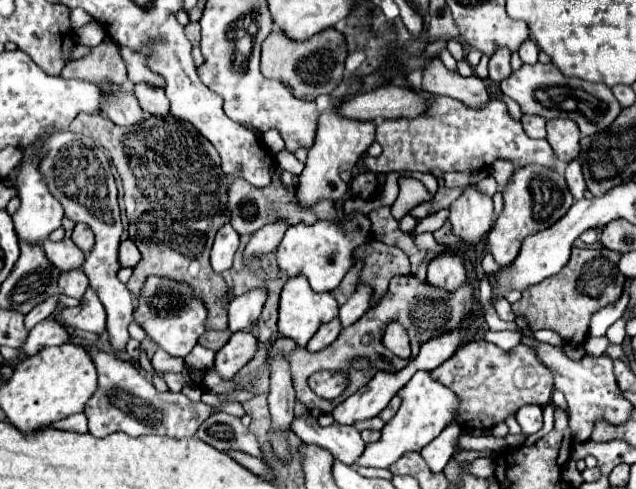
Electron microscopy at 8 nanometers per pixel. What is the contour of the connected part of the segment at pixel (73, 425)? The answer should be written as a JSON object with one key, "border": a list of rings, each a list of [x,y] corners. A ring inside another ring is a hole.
{"border":[[[82,412],[74,414],[74,416],[68,416],[66,420],[60,420],[58,424],[54,424],[54,428],[70,430],[70,432],[86,432],[86,416]]]}

